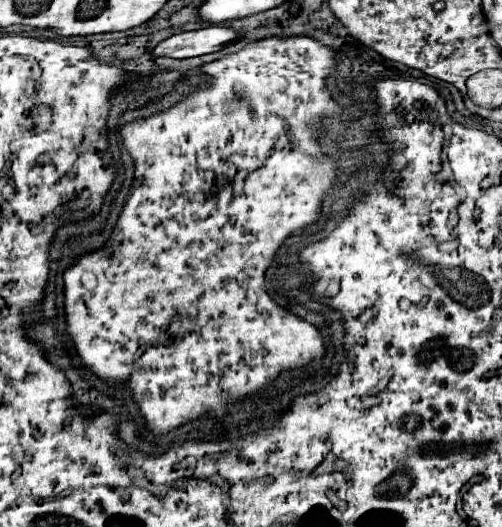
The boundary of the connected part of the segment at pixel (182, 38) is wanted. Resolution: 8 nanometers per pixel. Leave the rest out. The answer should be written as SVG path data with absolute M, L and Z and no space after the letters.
M207 26L201 30L191 30L191 32L179 32L173 34L171 38L159 42L151 52L157 58L169 56L169 58L195 58L201 54L217 52L231 40L235 40L235 32L223 26Z

